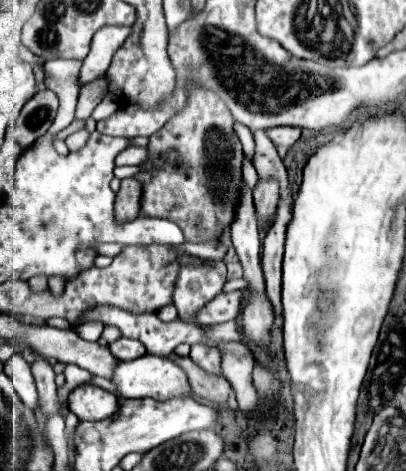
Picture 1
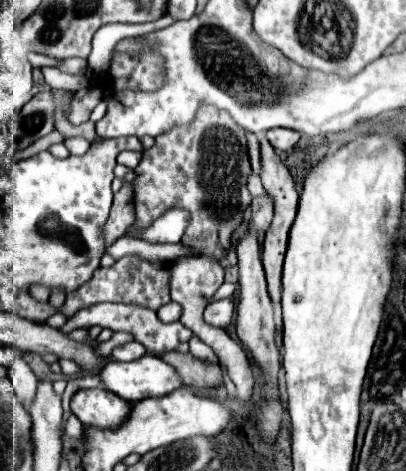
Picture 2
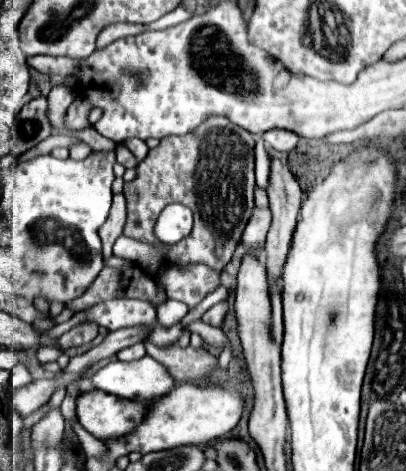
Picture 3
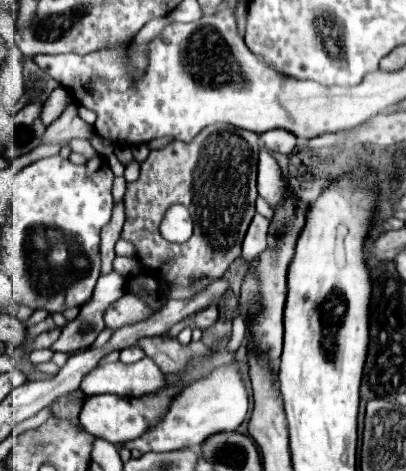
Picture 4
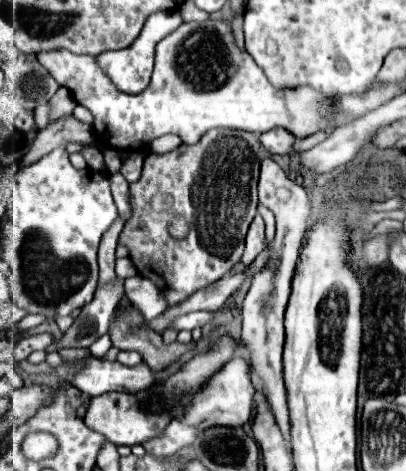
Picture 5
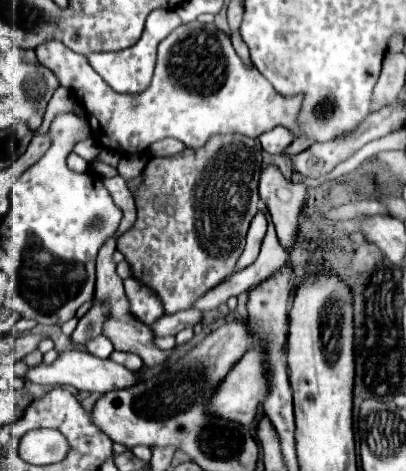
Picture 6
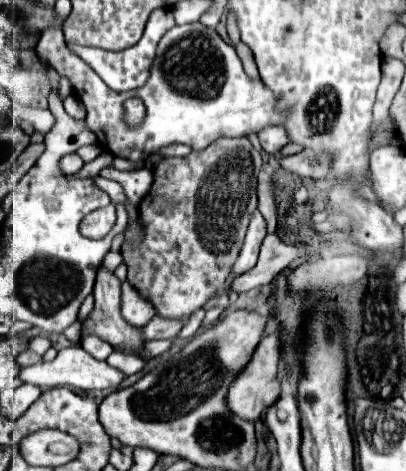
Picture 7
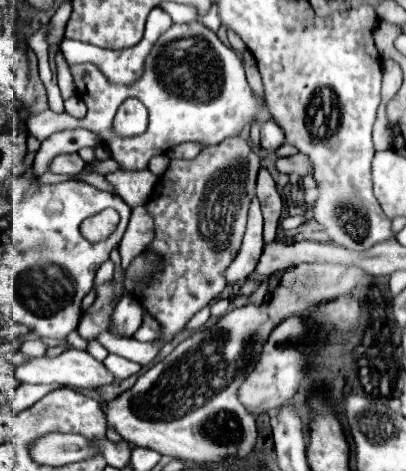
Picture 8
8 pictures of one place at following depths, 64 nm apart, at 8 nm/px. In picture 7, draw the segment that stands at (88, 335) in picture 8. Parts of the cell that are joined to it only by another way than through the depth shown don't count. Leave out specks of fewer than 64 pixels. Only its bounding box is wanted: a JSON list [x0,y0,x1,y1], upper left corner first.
[84,264,144,354]

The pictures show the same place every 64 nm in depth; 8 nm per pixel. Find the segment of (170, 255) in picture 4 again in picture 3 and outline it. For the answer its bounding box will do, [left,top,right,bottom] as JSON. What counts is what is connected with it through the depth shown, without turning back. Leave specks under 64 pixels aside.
[124,116,254,272]

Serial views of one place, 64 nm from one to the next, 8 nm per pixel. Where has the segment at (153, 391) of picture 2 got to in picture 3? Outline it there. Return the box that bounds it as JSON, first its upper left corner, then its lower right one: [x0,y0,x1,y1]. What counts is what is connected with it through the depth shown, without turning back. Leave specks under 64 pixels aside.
[92,354,174,404]

